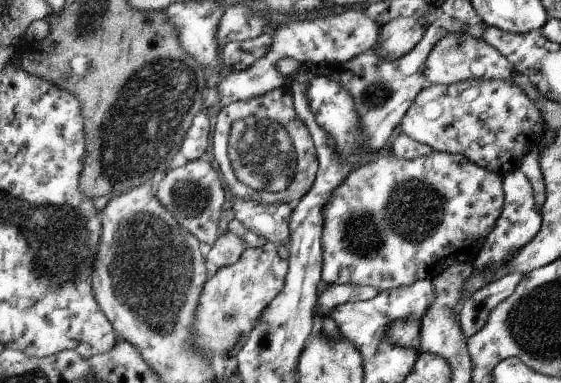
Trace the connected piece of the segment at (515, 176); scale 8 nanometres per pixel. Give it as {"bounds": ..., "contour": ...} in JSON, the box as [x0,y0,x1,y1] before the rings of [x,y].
{"bounds":[473,169,543,272],"contour":[[[522,169],[515,170],[503,177],[503,189],[506,193],[506,203],[501,212],[500,219],[496,220],[494,230],[488,234],[487,242],[484,243],[482,250],[473,262],[475,270],[486,270],[492,268],[496,272],[506,260],[512,258],[512,254],[520,248],[524,248],[530,240],[539,234],[543,224],[542,213],[535,204],[534,189],[531,181]]]}

